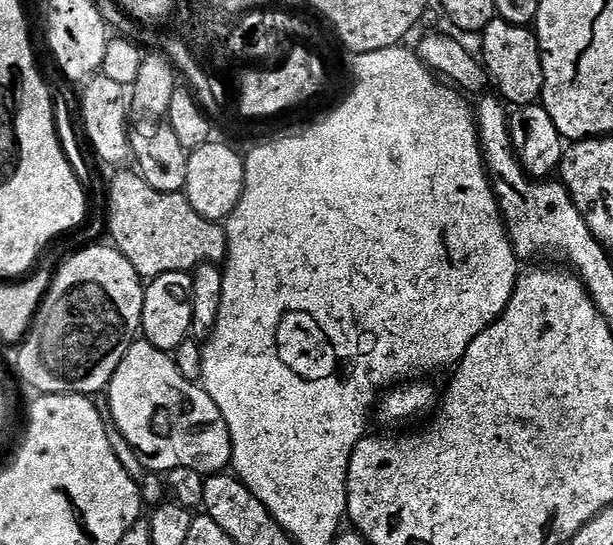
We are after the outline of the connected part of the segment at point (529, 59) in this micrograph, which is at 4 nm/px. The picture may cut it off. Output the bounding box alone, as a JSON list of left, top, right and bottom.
[480,19,544,107]

